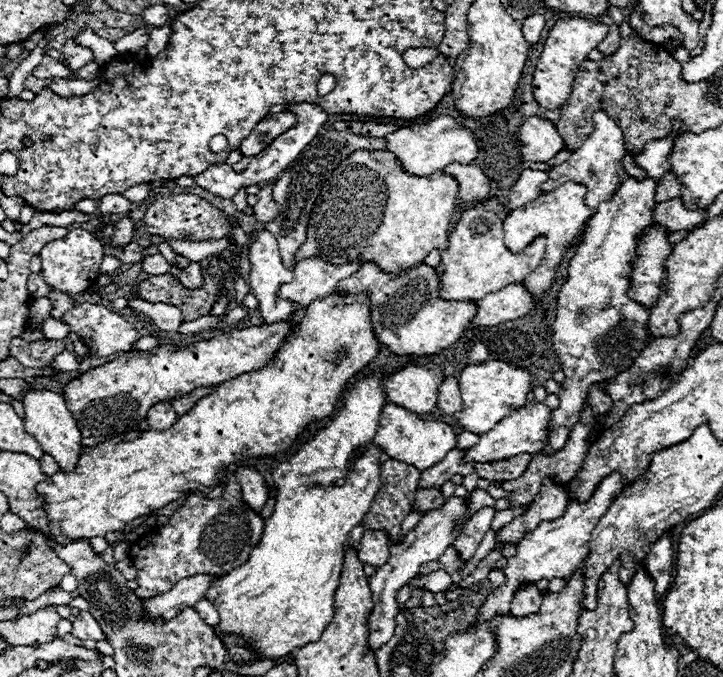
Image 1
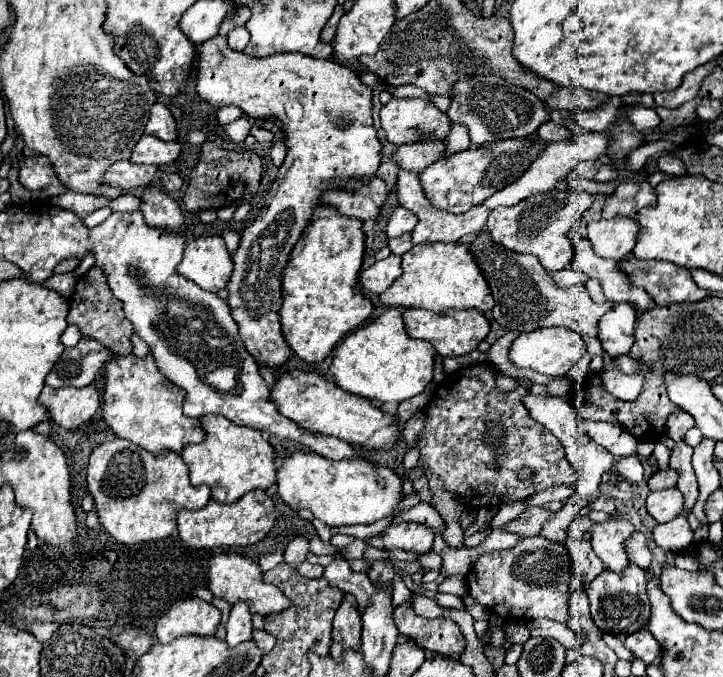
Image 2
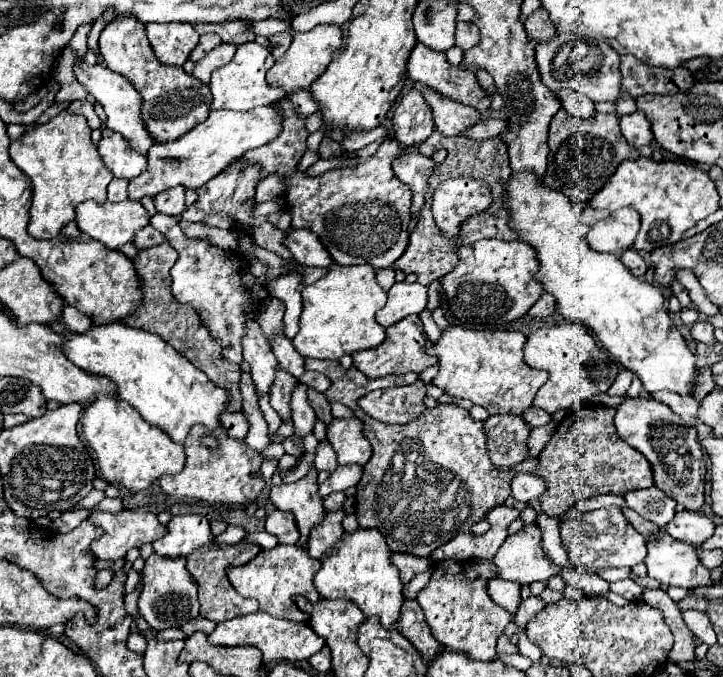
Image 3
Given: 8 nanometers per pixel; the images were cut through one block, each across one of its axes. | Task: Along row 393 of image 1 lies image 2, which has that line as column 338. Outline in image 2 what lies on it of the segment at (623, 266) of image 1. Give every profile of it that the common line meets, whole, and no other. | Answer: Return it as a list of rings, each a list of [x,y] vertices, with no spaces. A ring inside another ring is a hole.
[[[334,560],[330,566],[324,568],[324,578],[330,586],[340,588],[344,594],[352,594],[358,604],[358,612],[362,614],[372,600],[376,586],[370,580],[366,572],[354,572],[350,568],[350,562],[346,560]]]

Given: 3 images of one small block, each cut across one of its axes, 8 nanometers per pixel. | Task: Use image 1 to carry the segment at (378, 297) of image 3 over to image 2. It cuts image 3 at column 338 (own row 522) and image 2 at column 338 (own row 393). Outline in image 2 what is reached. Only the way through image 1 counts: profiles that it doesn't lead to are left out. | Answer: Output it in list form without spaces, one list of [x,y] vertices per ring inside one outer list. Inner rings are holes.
[[[392,308],[374,322],[350,332],[336,346],[330,370],[336,384],[340,388],[346,388],[346,392],[378,402],[398,404],[424,392],[424,388],[432,382],[434,356],[434,344],[428,344],[428,340],[424,342],[410,338],[402,322],[402,312]]]

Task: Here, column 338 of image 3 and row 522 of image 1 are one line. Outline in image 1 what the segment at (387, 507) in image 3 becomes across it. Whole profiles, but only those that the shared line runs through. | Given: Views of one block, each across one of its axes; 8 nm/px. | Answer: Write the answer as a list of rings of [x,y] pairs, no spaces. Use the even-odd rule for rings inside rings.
[[[386,460],[380,468],[382,474],[382,488],[376,494],[376,500],[372,502],[370,512],[364,516],[362,524],[366,530],[384,530],[392,542],[402,542],[402,520],[408,516],[408,512],[412,512],[412,504],[414,504],[414,494],[418,490],[418,478],[420,478],[420,470],[416,470],[414,466],[406,464],[406,462],[398,462],[398,460]]]

